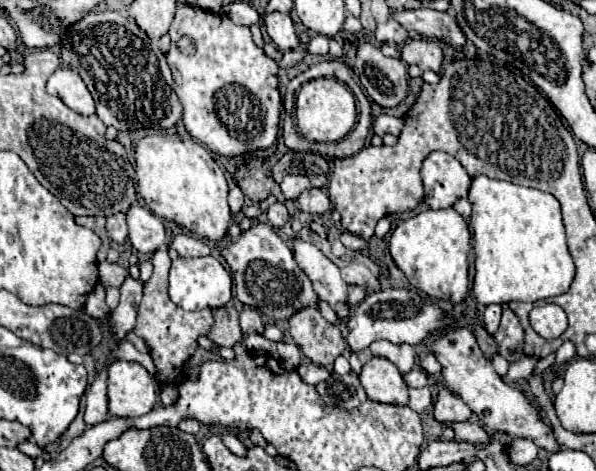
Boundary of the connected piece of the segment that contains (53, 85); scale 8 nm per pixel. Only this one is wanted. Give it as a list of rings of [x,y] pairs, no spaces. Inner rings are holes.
[[[61,66],[55,70],[47,82],[47,92],[51,96],[61,98],[73,112],[91,116],[95,114],[95,102],[91,98],[91,92],[83,84],[81,76],[77,72],[71,72],[71,68]]]

